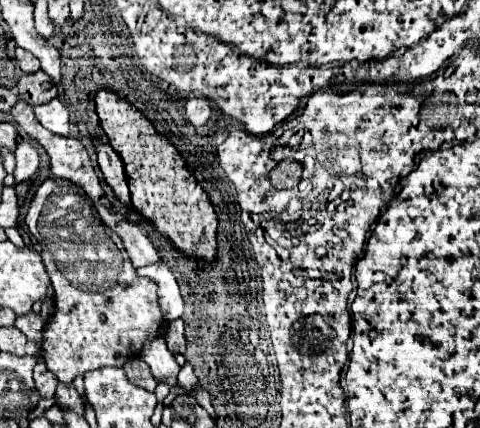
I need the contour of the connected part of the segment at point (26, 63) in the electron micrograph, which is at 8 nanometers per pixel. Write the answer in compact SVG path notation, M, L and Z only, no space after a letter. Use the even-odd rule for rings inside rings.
M16 48L16 62L24 74L34 74L40 70L40 62L36 62L36 58L32 54L28 54L26 50L20 50L20 48Z

